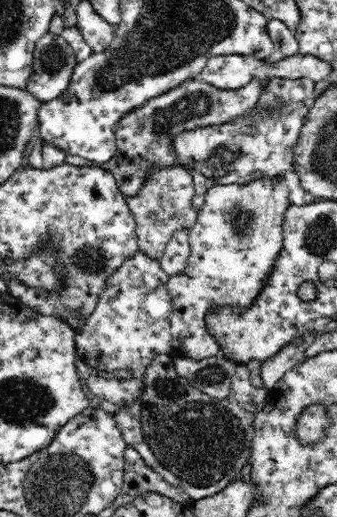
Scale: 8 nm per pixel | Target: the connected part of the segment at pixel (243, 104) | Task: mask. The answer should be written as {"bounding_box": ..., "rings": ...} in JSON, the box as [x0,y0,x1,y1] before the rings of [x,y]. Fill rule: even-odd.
{"bounding_box":[65,77,269,196],"rings":[[[257,77],[236,90],[222,90],[199,78],[190,80],[130,110],[117,122],[114,130],[117,152],[108,162],[95,163],[72,155],[68,155],[65,162],[72,166],[96,166],[110,171],[115,175],[124,196],[136,195],[152,167],[178,163],[172,145],[176,135],[194,128],[226,124],[240,118],[254,118],[254,108],[260,104],[260,98],[268,90],[268,84],[269,81]]]}

